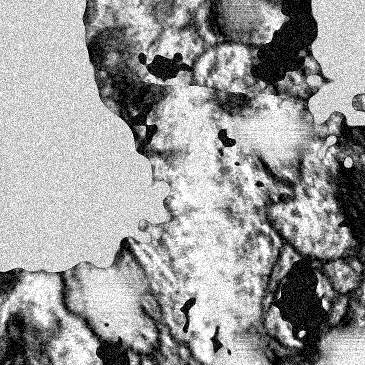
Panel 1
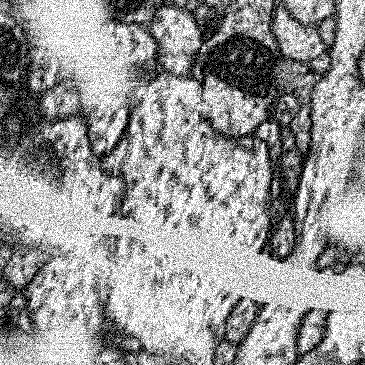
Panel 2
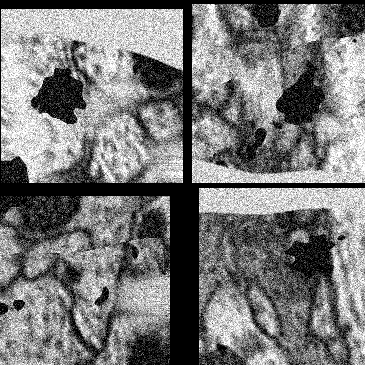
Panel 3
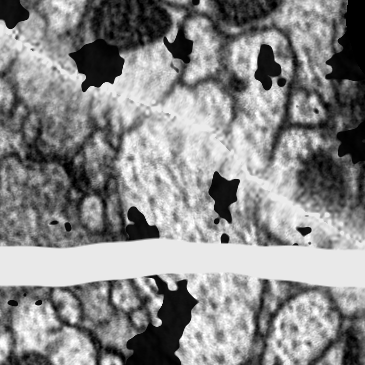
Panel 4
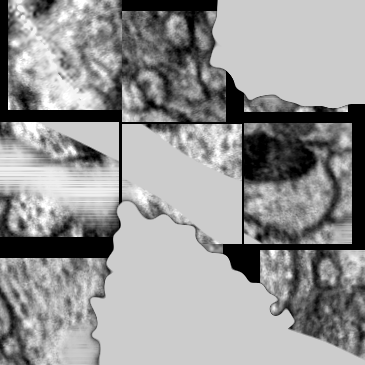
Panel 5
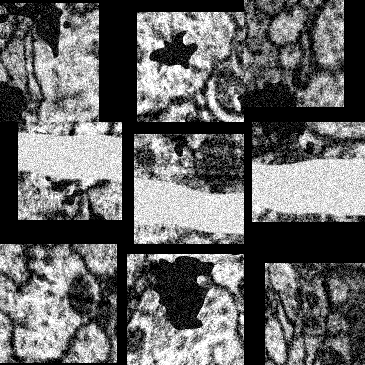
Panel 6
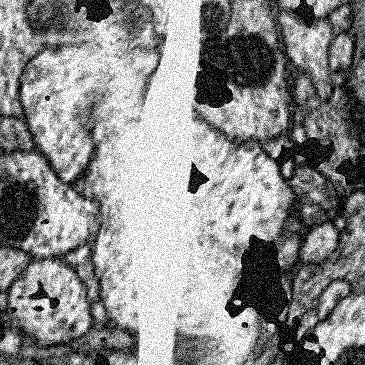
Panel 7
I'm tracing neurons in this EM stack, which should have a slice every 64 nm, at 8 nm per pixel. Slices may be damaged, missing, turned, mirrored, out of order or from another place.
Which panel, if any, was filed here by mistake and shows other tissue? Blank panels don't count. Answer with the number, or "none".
6

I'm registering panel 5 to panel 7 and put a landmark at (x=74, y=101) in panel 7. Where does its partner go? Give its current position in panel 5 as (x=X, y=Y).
(x=37, y=91)

